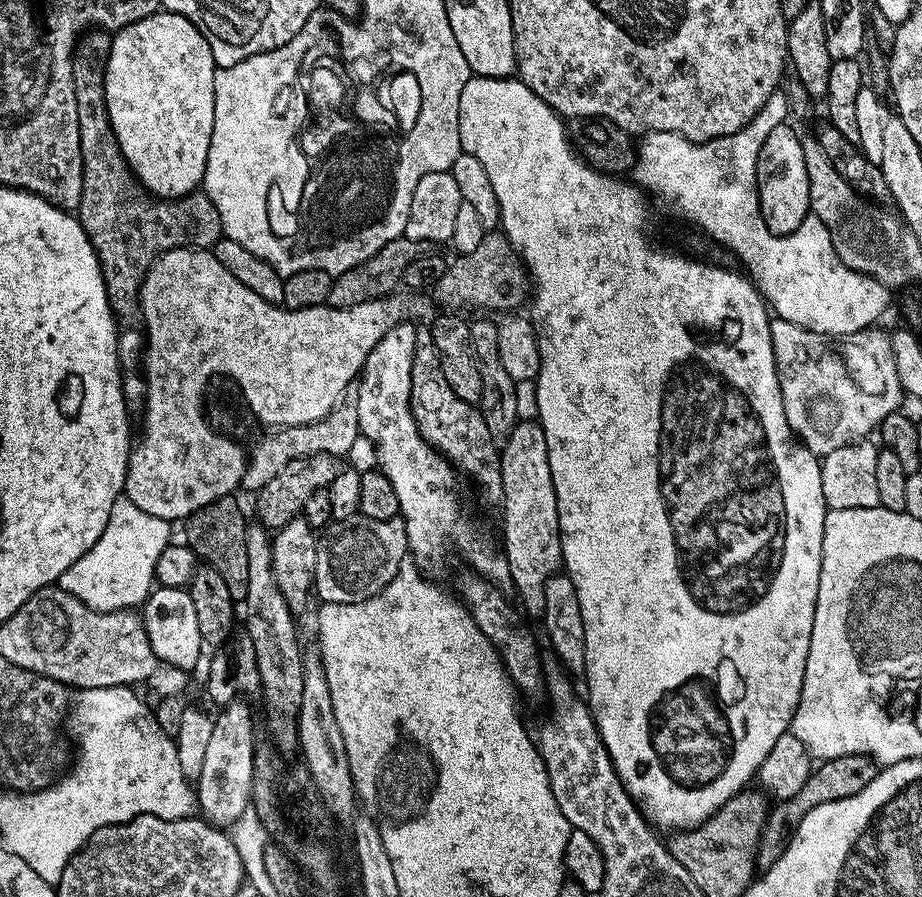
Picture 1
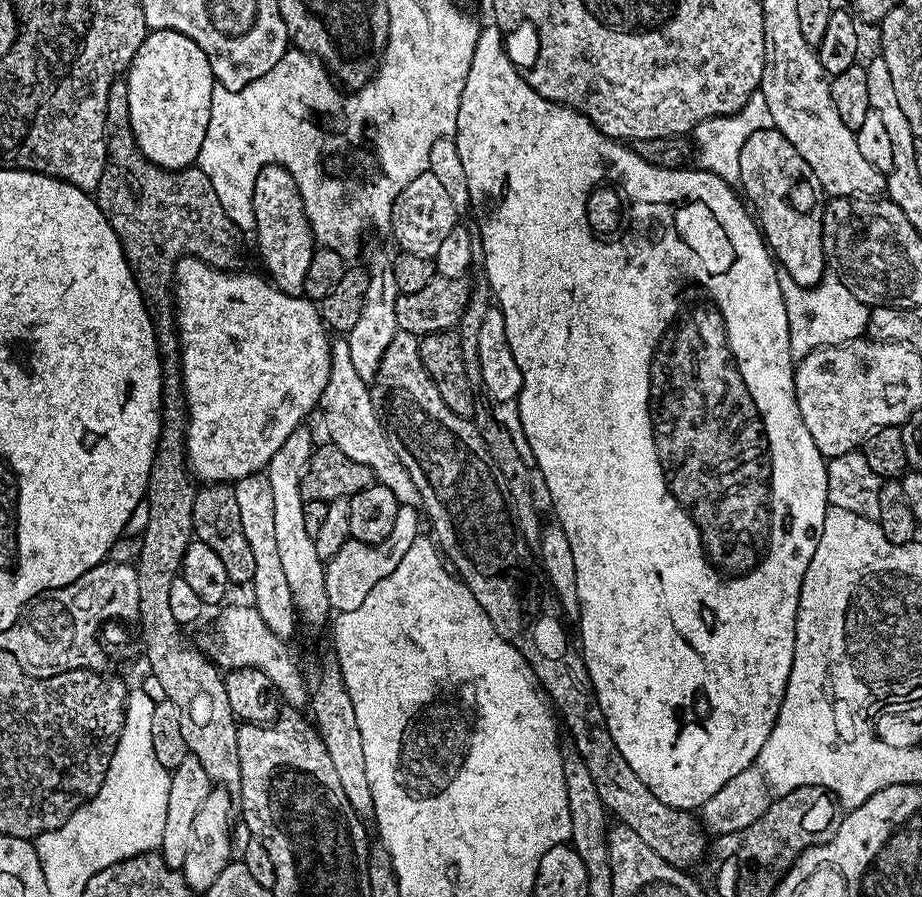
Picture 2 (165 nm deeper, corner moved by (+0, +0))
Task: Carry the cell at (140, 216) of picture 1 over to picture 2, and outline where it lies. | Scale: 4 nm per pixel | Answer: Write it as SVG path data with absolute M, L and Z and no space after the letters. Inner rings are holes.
M121 78L110 86L110 98L106 98L106 126L104 135L108 142L106 170L102 174L102 182L96 187L94 199L96 205L106 214L106 222L118 234L118 242L122 242L122 250L128 259L130 270L136 279L138 290L143 294L152 313L152 325L156 328L156 345L160 348L160 365L162 366L162 406L160 407L160 437L156 443L154 462L150 466L150 474L146 481L146 508L148 504L148 521L144 524L144 537L138 540L138 555L134 560L136 570L136 608L140 636L144 639L144 652L148 655L150 672L157 676L165 691L165 698L174 702L182 714L182 738L186 738L189 753L198 762L202 762L202 770L211 778L213 785L229 790L239 789L240 763L238 762L238 719L232 712L230 701L226 696L226 686L221 669L213 664L203 651L187 652L184 649L182 625L176 621L170 610L170 586L180 576L182 558L186 554L186 546L194 538L192 523L194 522L194 498L198 488L188 467L188 406L184 402L184 379L180 369L180 333L176 326L174 311L174 284L176 263L184 256L193 256L206 262L212 268L236 270L244 260L245 233L230 222L230 214L222 210L222 202L218 202L218 194L214 194L214 182L206 178L206 174L198 166L173 170L163 168L142 154L138 142L134 138L134 130L130 126L130 98L128 97L128 81Z

